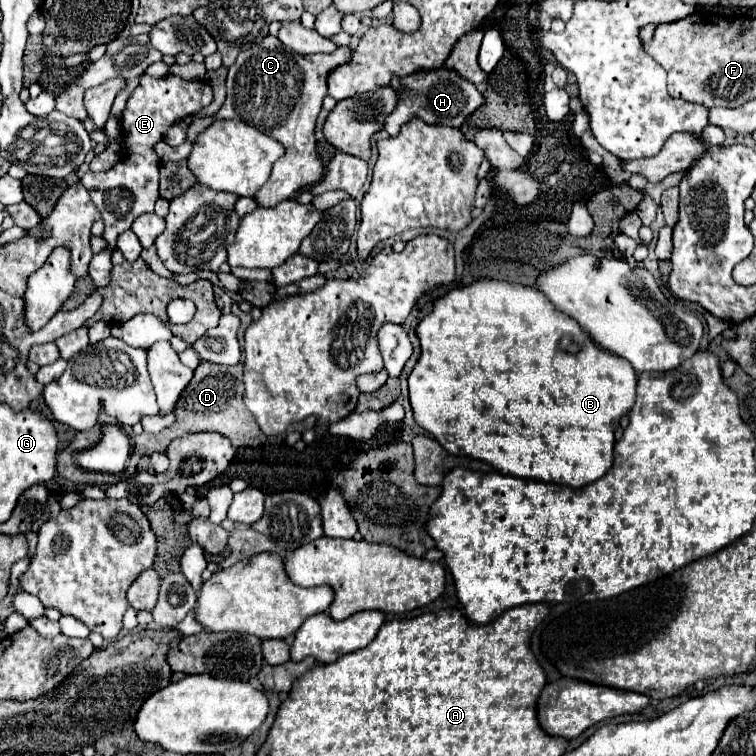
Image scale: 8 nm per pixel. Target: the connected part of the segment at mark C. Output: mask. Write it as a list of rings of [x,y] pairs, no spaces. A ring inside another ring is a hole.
[[[267,36],[259,44],[251,46],[249,50],[237,56],[235,64],[229,68],[227,74],[225,104],[215,116],[195,118],[189,126],[187,138],[195,140],[195,136],[203,132],[211,122],[223,118],[239,118],[261,132],[269,132],[269,136],[279,140],[287,152],[273,164],[269,180],[253,198],[259,208],[277,206],[285,198],[291,198],[297,190],[303,190],[305,186],[309,188],[319,182],[321,174],[325,172],[323,160],[317,154],[315,120],[321,110],[321,102],[327,96],[329,72],[349,62],[349,56],[353,56],[353,50],[349,46],[339,46],[331,54],[301,56],[287,50],[279,42],[279,38]]]

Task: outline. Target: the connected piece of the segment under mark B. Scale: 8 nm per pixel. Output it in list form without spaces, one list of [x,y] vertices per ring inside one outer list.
[[[478,280],[451,290],[449,294],[441,296],[433,312],[425,316],[417,326],[417,338],[421,340],[421,356],[409,376],[409,400],[415,412],[415,420],[419,426],[423,426],[427,432],[435,436],[435,440],[451,454],[467,454],[479,460],[485,460],[493,464],[499,472],[511,474],[511,476],[523,476],[523,478],[535,478],[543,482],[557,482],[567,484],[571,488],[583,488],[587,484],[593,484],[609,468],[613,466],[613,446],[615,446],[615,430],[619,428],[619,422],[623,416],[627,416],[635,404],[635,390],[637,390],[637,376],[629,362],[623,358],[609,354],[601,350],[593,340],[587,336],[587,332],[573,320],[569,320],[565,314],[557,312],[553,304],[531,286],[523,284],[511,284],[499,280]]]

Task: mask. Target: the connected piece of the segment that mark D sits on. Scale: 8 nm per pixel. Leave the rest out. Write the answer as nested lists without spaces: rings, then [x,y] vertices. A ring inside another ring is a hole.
[[[201,362],[195,370],[193,380],[189,382],[189,386],[185,388],[185,392],[181,394],[181,398],[175,406],[175,416],[177,416],[175,424],[171,424],[169,428],[165,428],[157,436],[151,436],[147,432],[143,432],[141,436],[133,436],[131,460],[145,456],[145,454],[153,454],[153,452],[165,452],[173,438],[179,438],[179,436],[189,434],[189,432],[219,432],[219,434],[227,436],[235,448],[259,446],[265,442],[273,442],[269,436],[265,436],[261,432],[257,420],[253,420],[253,414],[245,408],[243,392],[245,392],[245,388],[243,388],[243,364],[217,366],[211,362]]]

